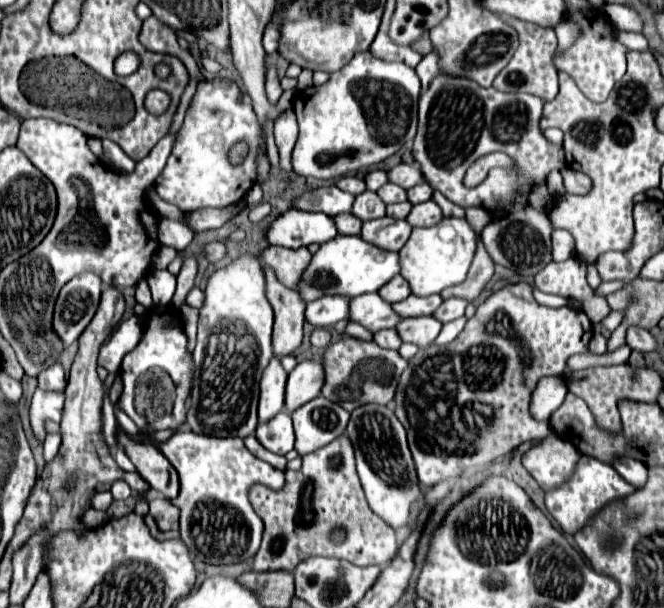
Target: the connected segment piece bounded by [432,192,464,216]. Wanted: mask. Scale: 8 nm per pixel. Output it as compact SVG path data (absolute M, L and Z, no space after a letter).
M434 192L432 200L442 208L444 216L464 216L464 210L460 206L456 206L454 202L450 202L446 196L442 196L440 192Z

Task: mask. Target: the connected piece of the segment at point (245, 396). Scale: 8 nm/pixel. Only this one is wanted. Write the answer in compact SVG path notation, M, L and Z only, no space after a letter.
M242 256L210 276L194 350L194 378L186 418L190 430L220 438L246 438L256 432L260 376L274 358L272 324L274 312L266 298L262 264L256 258Z

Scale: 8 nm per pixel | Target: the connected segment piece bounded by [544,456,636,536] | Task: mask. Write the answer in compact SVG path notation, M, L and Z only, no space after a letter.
M582 456L576 464L574 474L570 476L570 480L566 480L562 486L552 488L546 492L546 508L550 512L550 516L558 522L558 526L562 528L564 534L574 536L578 530L582 530L590 518L594 518L604 506L612 504L612 500L624 500L626 496L634 494L636 486L628 484L622 476L618 476L618 472L610 466L604 464L592 456Z

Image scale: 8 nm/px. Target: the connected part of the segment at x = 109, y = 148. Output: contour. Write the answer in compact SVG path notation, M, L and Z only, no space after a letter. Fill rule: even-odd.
M104 138L104 140L102 140L102 146L104 146L104 156L106 156L110 162L114 162L118 168L124 168L126 172L132 172L132 170L136 168L136 162L134 162L132 158L128 158L116 142Z

